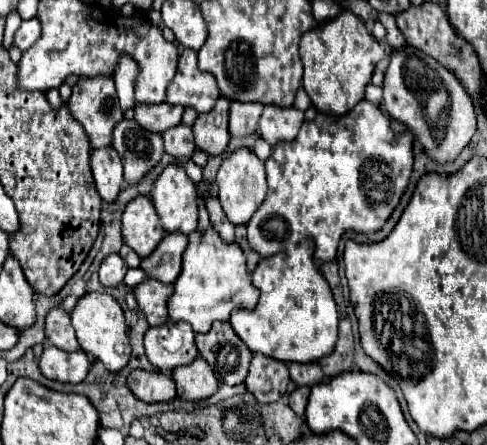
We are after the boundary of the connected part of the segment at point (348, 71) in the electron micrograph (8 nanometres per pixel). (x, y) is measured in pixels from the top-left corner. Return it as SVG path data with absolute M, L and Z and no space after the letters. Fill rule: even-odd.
M340 12L332 22L304 34L300 58L304 62L304 90L310 96L312 106L322 114L348 114L358 102L364 100L364 90L370 84L372 72L384 56L386 48L352 12Z

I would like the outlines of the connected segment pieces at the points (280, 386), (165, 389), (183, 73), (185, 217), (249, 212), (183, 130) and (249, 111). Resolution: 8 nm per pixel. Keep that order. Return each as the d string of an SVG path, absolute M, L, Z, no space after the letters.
M254 354L246 378L246 388L258 402L276 402L286 392L290 378L282 362L274 362L262 354Z
M134 370L128 376L128 386L144 402L168 402L176 398L176 386L170 372Z
M184 50L178 62L178 72L168 84L166 100L170 104L182 104L196 112L210 112L220 96L216 78L198 70L198 52Z
M166 166L158 176L150 198L168 232L190 234L198 228L196 184L182 166Z
M240 148L234 154L230 154L216 176L216 186L218 186L218 200L222 204L222 210L226 212L228 220L238 226L238 224L248 224L248 220L254 216L258 206L262 204L266 196L266 176L264 176L264 162L248 148Z
M178 124L170 130L166 130L164 134L164 146L166 146L166 152L174 158L190 158L196 150L196 144L194 144L194 136L192 136L192 128L186 126L186 124Z
M232 102L230 104L230 134L250 136L258 130L258 118L264 106L258 102Z

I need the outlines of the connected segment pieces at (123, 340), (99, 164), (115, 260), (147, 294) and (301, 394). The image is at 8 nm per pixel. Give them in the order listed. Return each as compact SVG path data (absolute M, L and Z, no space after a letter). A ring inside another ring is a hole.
M86 292L76 308L72 310L72 326L76 330L80 348L100 360L110 372L120 372L128 360L130 360L130 338L128 338L128 326L124 320L124 312L120 308L120 304L106 292Z
M108 146L106 150L92 150L90 166L100 198L112 204L118 198L120 190L126 186L122 178L122 160L118 154L114 154L112 146Z
M110 254L108 258L104 258L104 262L100 264L100 282L106 286L106 288L114 288L114 286L120 286L124 276L126 276L126 262L118 256L118 254Z
M148 278L146 282L134 288L140 310L144 312L150 326L162 326L170 320L168 316L168 298L174 294L172 284L164 284Z
M296 388L294 394L290 394L290 408L300 416L304 418L304 410L306 410L306 404L308 404L308 396L310 396L310 388Z

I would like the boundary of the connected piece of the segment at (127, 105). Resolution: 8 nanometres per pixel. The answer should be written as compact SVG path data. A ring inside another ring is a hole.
M122 58L118 64L118 70L114 72L114 82L116 82L116 92L120 100L122 112L134 108L134 74L138 72L138 66L130 62L130 58Z

